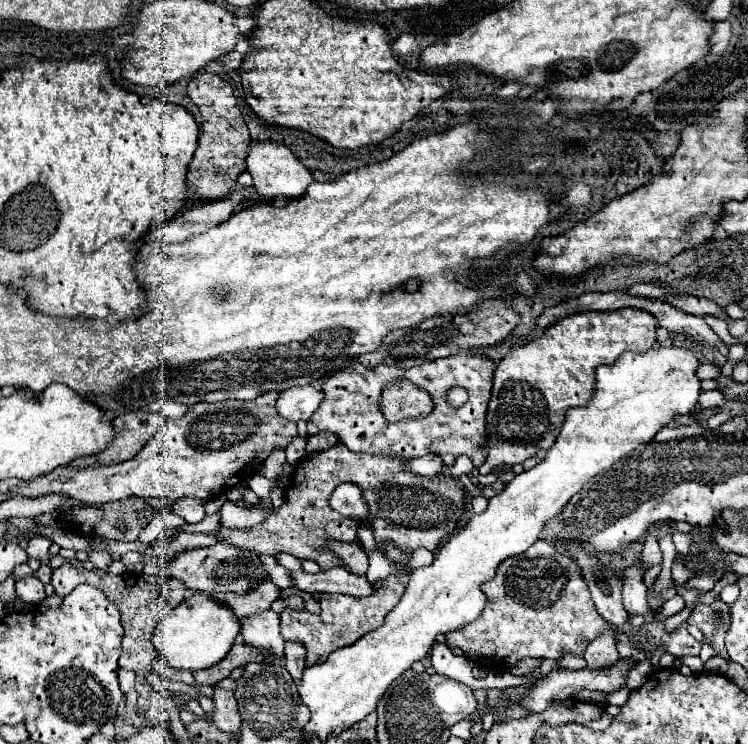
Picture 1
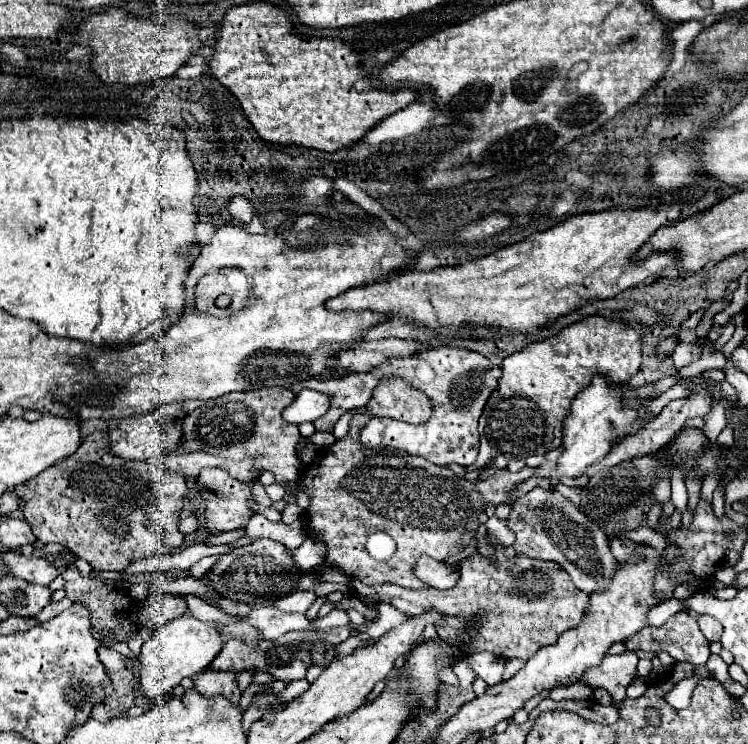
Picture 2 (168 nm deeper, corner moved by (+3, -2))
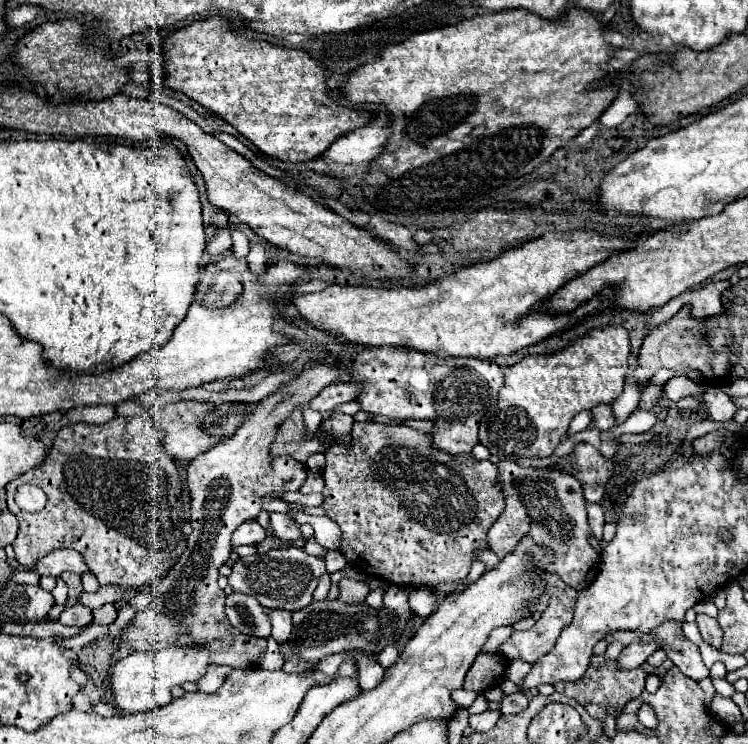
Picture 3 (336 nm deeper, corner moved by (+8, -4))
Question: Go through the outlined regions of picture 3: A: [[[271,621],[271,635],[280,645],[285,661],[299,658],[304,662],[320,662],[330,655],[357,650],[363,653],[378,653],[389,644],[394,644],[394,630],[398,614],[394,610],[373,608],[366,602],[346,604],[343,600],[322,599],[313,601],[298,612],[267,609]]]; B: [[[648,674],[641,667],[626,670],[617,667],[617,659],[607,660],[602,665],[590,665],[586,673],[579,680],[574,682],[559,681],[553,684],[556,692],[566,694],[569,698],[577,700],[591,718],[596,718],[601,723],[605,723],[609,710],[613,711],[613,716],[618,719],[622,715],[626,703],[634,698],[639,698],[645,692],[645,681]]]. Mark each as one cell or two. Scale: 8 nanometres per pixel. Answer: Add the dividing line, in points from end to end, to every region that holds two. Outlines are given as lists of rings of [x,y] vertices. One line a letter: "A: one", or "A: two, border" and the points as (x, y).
A: two, border (291, 613), (292, 630), (289, 637), (280, 645)
B: one

